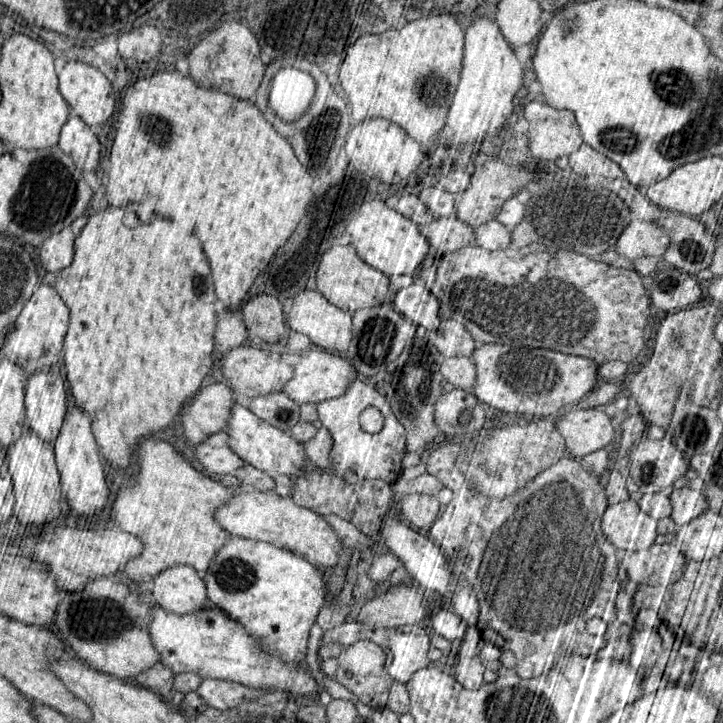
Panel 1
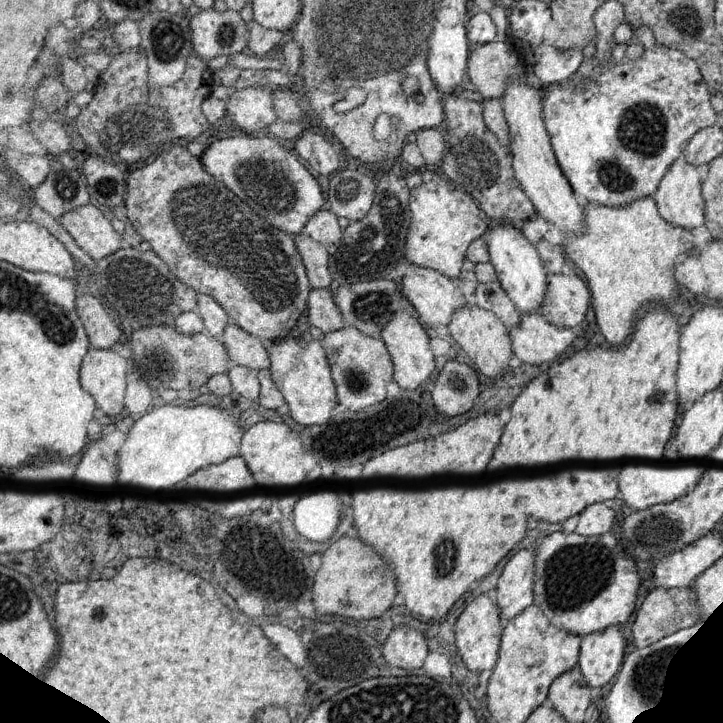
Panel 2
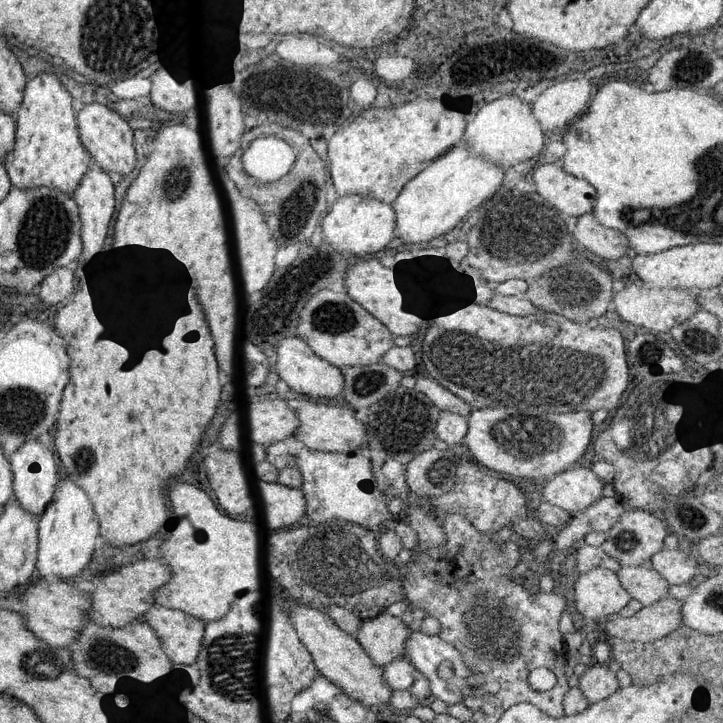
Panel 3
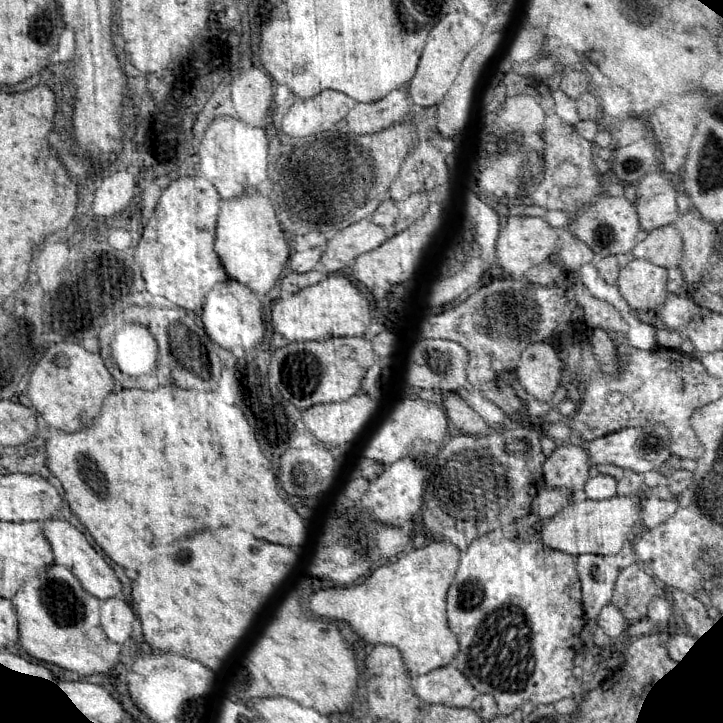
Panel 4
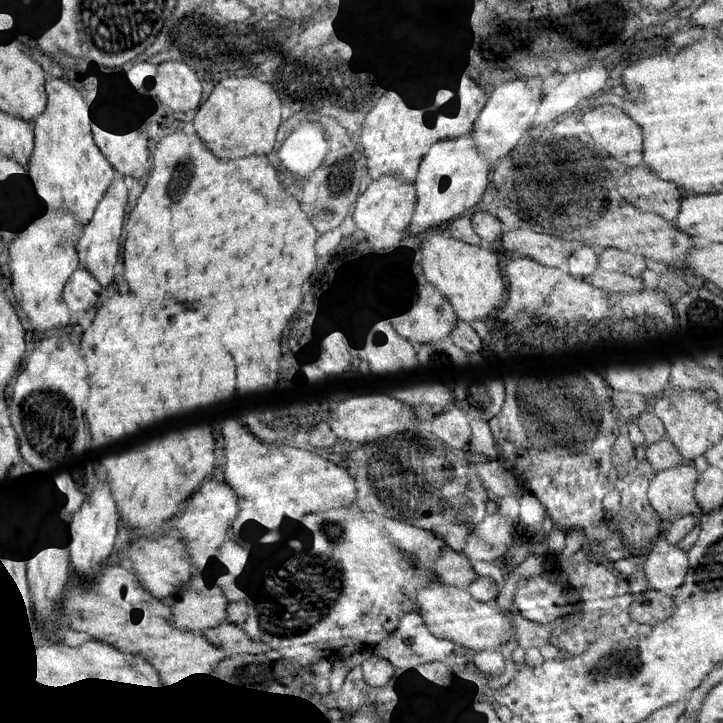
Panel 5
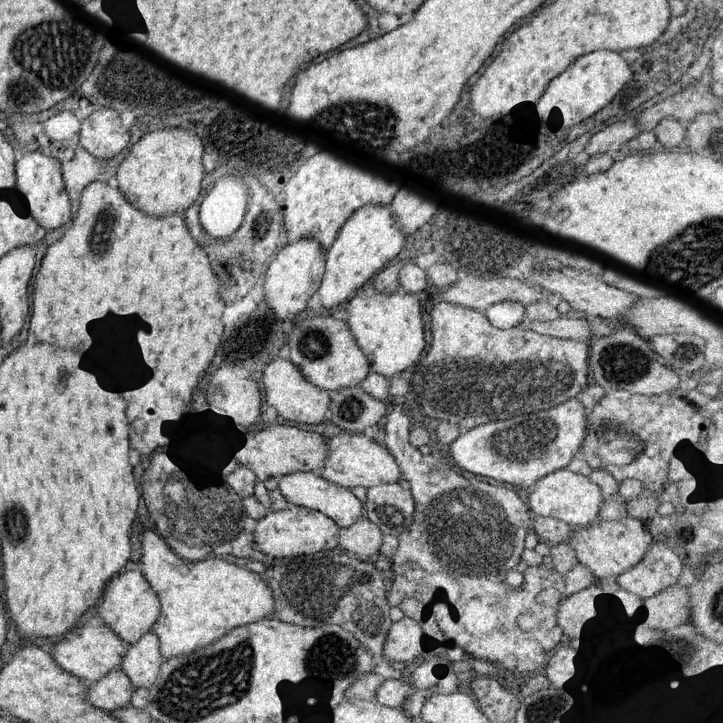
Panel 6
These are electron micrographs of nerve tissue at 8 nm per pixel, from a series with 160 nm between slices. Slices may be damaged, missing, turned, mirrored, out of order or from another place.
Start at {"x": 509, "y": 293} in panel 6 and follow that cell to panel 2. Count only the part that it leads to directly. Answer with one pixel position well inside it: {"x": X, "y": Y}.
{"x": 241, "y": 346}

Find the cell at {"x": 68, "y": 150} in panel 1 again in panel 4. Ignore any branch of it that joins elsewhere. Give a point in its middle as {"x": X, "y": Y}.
{"x": 72, "y": 550}

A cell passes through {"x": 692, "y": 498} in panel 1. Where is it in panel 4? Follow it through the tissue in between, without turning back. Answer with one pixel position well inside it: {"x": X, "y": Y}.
{"x": 656, "y": 205}

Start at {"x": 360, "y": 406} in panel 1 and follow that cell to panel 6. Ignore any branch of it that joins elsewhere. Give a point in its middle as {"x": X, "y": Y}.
{"x": 306, "y": 490}

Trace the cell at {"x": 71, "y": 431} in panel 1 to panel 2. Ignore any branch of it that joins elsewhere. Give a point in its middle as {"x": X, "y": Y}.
{"x": 709, "y": 340}

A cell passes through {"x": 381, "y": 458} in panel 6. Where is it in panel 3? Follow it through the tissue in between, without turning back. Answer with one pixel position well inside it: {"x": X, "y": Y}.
{"x": 322, "y": 428}

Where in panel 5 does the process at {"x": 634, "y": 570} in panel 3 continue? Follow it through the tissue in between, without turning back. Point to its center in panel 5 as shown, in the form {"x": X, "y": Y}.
{"x": 711, "y": 490}

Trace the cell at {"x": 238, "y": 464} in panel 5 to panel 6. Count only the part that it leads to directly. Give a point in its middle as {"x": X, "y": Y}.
{"x": 199, "y": 602}

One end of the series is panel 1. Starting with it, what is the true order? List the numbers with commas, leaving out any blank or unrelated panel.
1, 2, 3, 4, 5, 6

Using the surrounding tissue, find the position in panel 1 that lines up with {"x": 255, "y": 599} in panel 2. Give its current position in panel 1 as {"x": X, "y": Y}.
{"x": 291, "y": 8}

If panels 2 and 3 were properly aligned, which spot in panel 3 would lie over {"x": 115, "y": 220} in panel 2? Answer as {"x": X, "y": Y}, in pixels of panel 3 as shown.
{"x": 626, "y": 330}

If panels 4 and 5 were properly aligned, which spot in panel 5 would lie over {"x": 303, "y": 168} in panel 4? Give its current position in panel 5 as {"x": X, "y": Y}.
{"x": 556, "y": 156}

